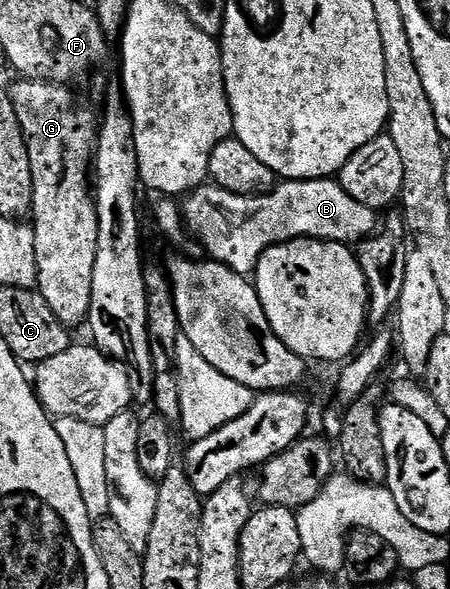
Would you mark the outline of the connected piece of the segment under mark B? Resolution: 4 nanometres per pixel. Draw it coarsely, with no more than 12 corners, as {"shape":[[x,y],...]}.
{"shape":[[336,179],[183,200],[204,255],[249,278],[289,240],[356,245],[374,209]]}

